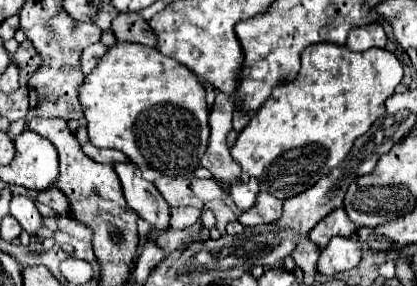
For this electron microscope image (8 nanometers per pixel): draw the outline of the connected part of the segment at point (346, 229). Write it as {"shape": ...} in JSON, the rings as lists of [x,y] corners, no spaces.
{"shape":[[[335,209],[325,219],[321,219],[317,223],[317,227],[313,227],[313,231],[309,231],[309,239],[315,241],[323,249],[329,243],[331,237],[335,237],[335,235],[353,237],[355,231],[357,231],[357,227],[345,215],[345,209]]]}

